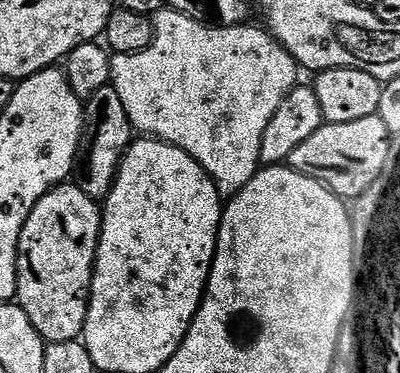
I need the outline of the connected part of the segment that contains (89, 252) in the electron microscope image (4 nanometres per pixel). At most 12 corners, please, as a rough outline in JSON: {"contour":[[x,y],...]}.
{"contour":[[55,186],[19,237],[17,304],[44,343],[83,333],[101,206]]}

